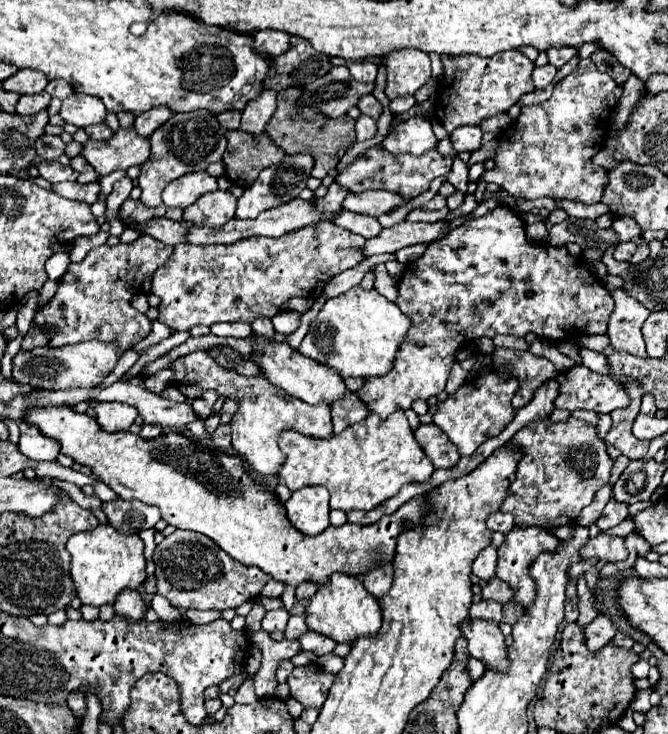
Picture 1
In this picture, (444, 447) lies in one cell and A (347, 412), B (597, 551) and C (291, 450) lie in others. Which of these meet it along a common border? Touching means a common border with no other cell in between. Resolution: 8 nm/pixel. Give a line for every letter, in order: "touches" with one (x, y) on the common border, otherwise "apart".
A: apart
B: apart
C: touches (423, 450)

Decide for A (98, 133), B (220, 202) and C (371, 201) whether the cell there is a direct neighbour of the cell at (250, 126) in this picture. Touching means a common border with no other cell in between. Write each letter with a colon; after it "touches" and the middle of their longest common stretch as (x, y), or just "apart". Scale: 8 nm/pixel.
A: apart
B: apart
C: apart

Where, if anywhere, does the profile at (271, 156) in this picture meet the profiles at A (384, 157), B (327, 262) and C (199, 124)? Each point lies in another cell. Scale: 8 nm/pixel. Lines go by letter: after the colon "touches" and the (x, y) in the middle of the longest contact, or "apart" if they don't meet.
A: apart
B: apart
C: touches (226, 145)

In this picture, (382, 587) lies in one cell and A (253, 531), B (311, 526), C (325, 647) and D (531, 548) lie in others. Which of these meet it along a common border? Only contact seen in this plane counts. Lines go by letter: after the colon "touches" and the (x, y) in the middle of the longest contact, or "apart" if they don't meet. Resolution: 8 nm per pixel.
A: touches (375, 566)
B: apart
C: apart
D: apart

